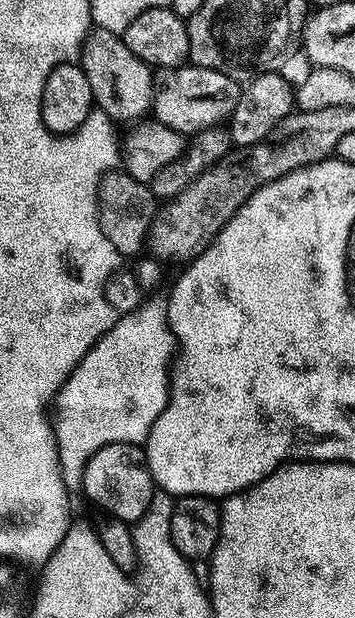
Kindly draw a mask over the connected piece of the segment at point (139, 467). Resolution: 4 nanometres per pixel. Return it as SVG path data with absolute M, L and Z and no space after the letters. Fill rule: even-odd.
M114 443L97 449L85 465L82 494L88 495L110 518L134 525L151 508L151 498L157 493L155 481L147 467L147 456L142 446L133 443Z

